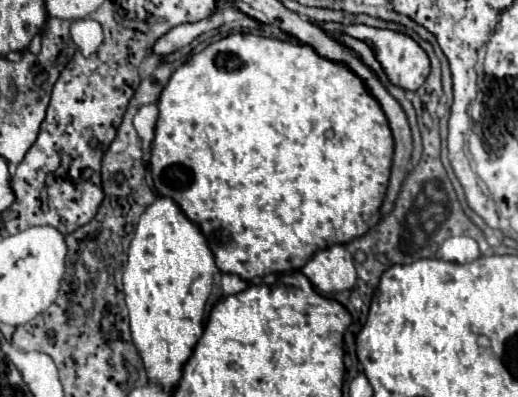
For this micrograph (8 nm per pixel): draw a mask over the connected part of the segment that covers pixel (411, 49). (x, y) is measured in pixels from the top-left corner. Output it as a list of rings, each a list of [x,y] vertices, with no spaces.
[[[322,23],[322,29],[326,31],[332,31],[332,29],[342,29],[344,33],[352,35],[352,37],[358,37],[362,41],[366,41],[374,53],[376,53],[376,59],[380,61],[380,65],[384,67],[388,79],[406,89],[406,91],[416,91],[428,77],[430,73],[430,59],[426,55],[426,51],[408,35],[400,33],[400,31],[390,31],[390,29],[376,29],[376,27],[368,27],[368,25],[338,25],[338,23]]]

